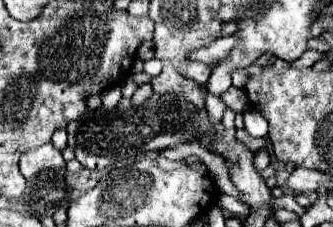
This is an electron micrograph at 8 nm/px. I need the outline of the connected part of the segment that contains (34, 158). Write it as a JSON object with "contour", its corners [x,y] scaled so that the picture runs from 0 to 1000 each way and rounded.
{"contour":[[[141,630],[117,656],[75,674],[57,709],[57,736],[63,736],[69,780],[93,789],[105,762],[135,753],[135,744],[189,744],[195,700],[183,692],[183,665],[159,648],[159,630]]]}

